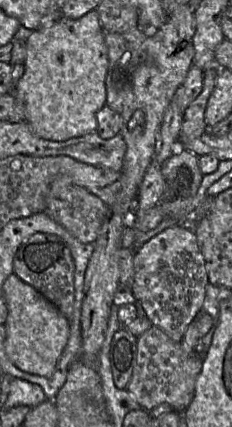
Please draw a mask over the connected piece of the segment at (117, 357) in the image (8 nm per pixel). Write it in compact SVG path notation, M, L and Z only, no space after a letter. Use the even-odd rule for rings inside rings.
M124 327L114 334L109 351L113 381L118 389L126 389L137 358L138 338Z

